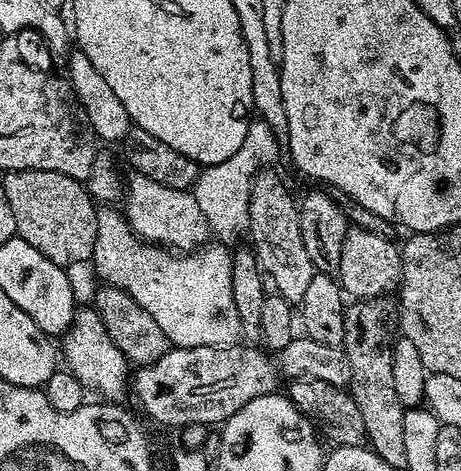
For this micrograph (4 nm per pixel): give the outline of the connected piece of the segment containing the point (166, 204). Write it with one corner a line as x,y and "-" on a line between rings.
134,173
131,178
124,185
124,216
132,232
143,241
170,251
193,251
207,244
210,228
193,192
164,187
139,173

